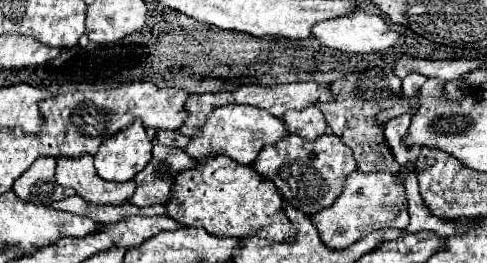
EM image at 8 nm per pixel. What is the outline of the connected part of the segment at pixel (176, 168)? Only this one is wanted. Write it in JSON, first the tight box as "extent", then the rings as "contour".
{"extent":[130,146,196,206],"contour":[[[160,146],[152,148],[152,160],[140,174],[134,176],[136,192],[130,196],[130,204],[134,206],[152,206],[166,204],[170,200],[170,190],[174,178],[184,168],[194,168],[196,160],[190,158],[180,148]]]}

